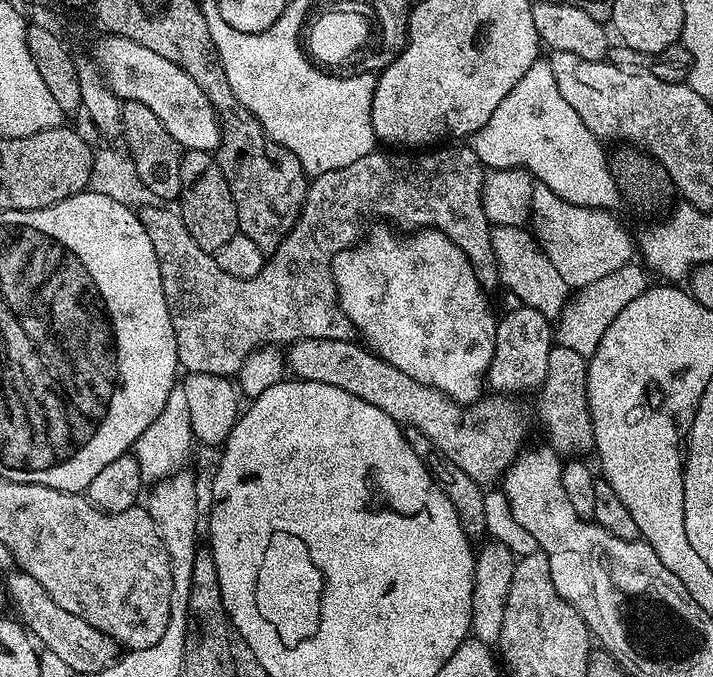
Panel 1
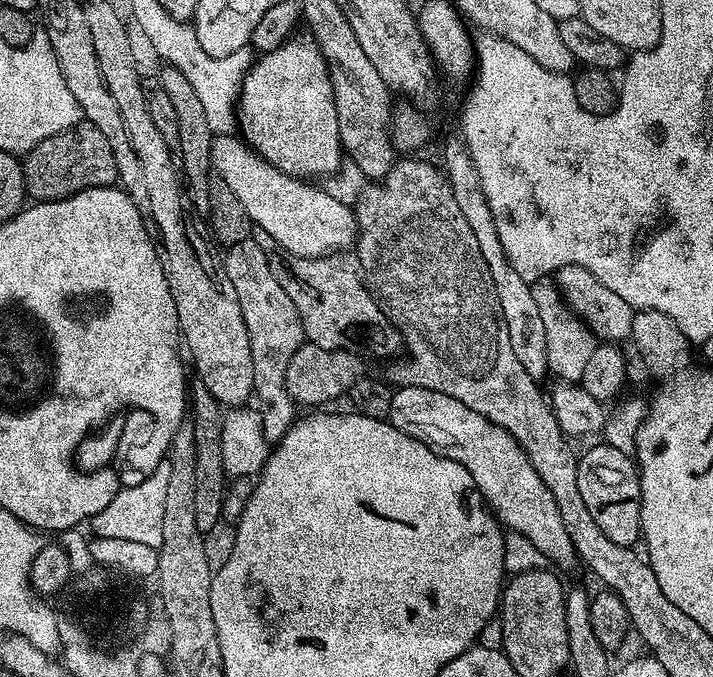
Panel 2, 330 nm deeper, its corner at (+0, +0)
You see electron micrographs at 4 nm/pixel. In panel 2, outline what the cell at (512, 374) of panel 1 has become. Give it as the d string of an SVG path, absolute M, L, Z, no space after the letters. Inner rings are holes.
M397 387L395 391L391 393L388 423L426 445L433 443L432 436L440 436L444 443L443 456L467 470L476 491L505 529L533 538L561 535L562 514L556 516L558 506L552 508L554 500L548 500L550 490L546 490L542 478L538 478L538 470L530 466L530 458L526 458L522 448L502 426L491 424L482 414L470 410L470 406L462 406L458 398L438 394L438 390Z

